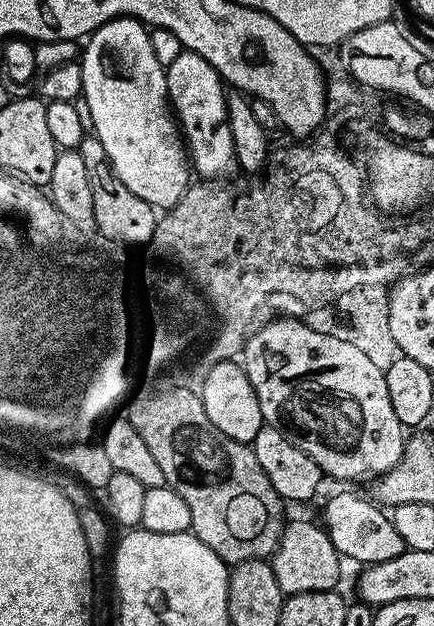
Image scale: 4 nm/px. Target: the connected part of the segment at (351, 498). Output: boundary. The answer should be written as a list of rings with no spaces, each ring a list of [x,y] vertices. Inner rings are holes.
[[[338,493],[327,499],[322,517],[326,534],[332,539],[339,555],[359,561],[359,566],[384,563],[388,559],[396,559],[396,555],[407,550],[404,539],[400,539],[389,516],[373,500],[365,501],[354,493]]]

